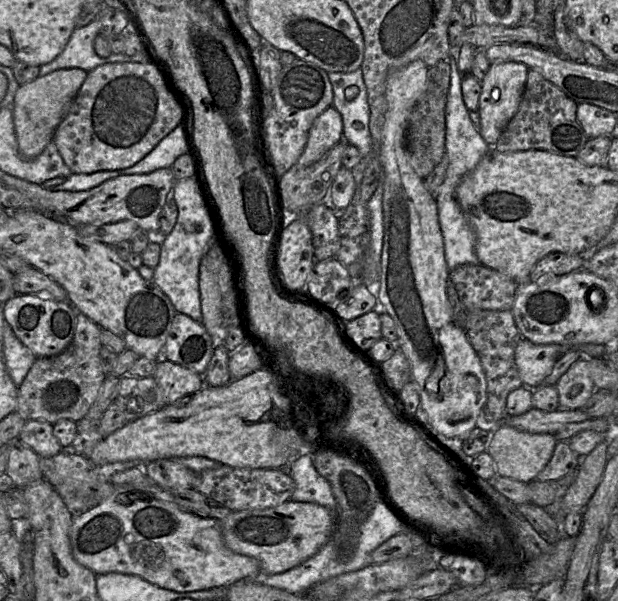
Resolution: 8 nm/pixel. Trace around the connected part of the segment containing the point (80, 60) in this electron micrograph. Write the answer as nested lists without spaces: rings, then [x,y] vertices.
[[[95,19],[84,27],[76,28],[64,50],[53,61],[40,67],[38,77],[66,68],[80,68],[88,73],[106,63],[147,63],[144,52],[134,56],[128,56],[125,53],[112,53],[107,58],[98,56],[94,50],[94,40],[100,34],[100,30],[100,19]]]

